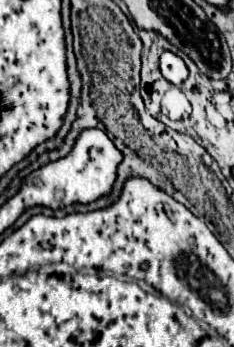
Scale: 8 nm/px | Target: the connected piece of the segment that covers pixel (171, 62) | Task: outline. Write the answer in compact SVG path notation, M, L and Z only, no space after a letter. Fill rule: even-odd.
M166 51L166 53L160 55L160 71L170 81L174 81L178 77L188 77L188 69L186 69L184 61L178 55L170 53L170 51Z

